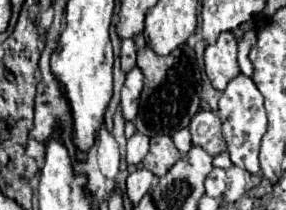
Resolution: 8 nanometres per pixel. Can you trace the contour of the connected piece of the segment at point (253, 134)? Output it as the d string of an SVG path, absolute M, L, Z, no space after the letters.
M238 73L238 77L234 77L228 83L226 91L220 97L218 115L222 119L222 131L228 143L228 153L232 157L232 163L244 167L252 175L260 175L258 149L260 149L260 139L266 133L266 111L264 111L264 97L250 77Z

